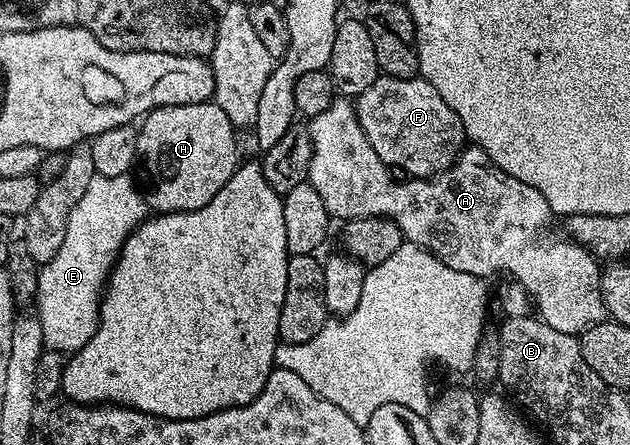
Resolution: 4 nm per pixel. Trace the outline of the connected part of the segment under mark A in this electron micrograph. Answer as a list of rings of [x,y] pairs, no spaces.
[[[334,99],[323,114],[308,121],[307,127],[313,147],[308,183],[319,190],[319,198],[323,198],[323,206],[327,206],[330,217],[337,219],[338,216],[338,221],[344,222],[384,216],[399,226],[408,243],[426,248],[432,256],[438,256],[444,264],[451,266],[451,270],[482,278],[490,278],[496,272],[510,272],[513,275],[510,277],[525,287],[536,315],[551,326],[551,330],[580,337],[589,328],[606,323],[607,313],[601,293],[603,268],[598,257],[582,248],[576,240],[556,236],[549,225],[551,213],[543,194],[539,194],[535,186],[527,186],[527,182],[519,182],[519,178],[495,166],[482,148],[466,147],[455,164],[432,178],[405,178],[400,184],[389,165],[375,154],[375,146],[367,142],[357,109],[348,99]]]

